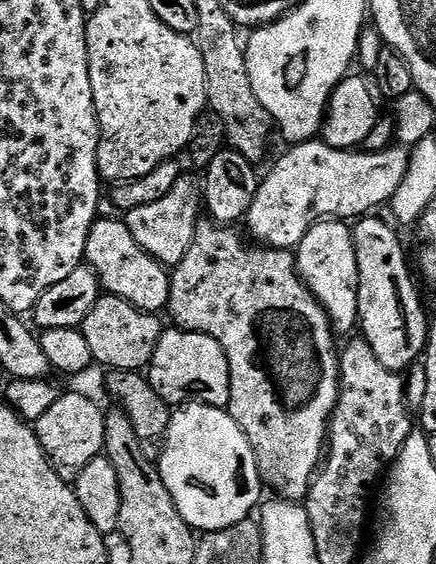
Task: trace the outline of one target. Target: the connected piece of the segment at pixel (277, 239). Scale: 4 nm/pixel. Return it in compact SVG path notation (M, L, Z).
M314 139L288 148L277 166L260 178L247 218L248 236L270 249L296 250L303 235L322 219L360 219L380 210L380 205L388 206L409 166L410 150L405 147L366 153L336 149L324 139Z

